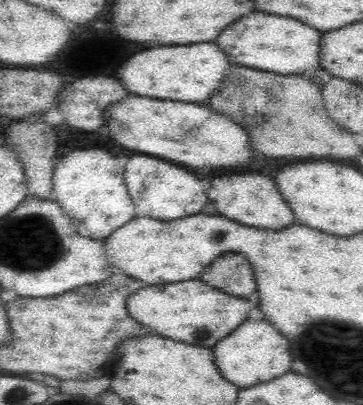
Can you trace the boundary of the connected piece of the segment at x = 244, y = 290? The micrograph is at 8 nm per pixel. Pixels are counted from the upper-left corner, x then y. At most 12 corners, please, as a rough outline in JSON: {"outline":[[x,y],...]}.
{"outline":[[225,254],[201,280],[227,294],[249,298],[255,290],[251,264]]}

